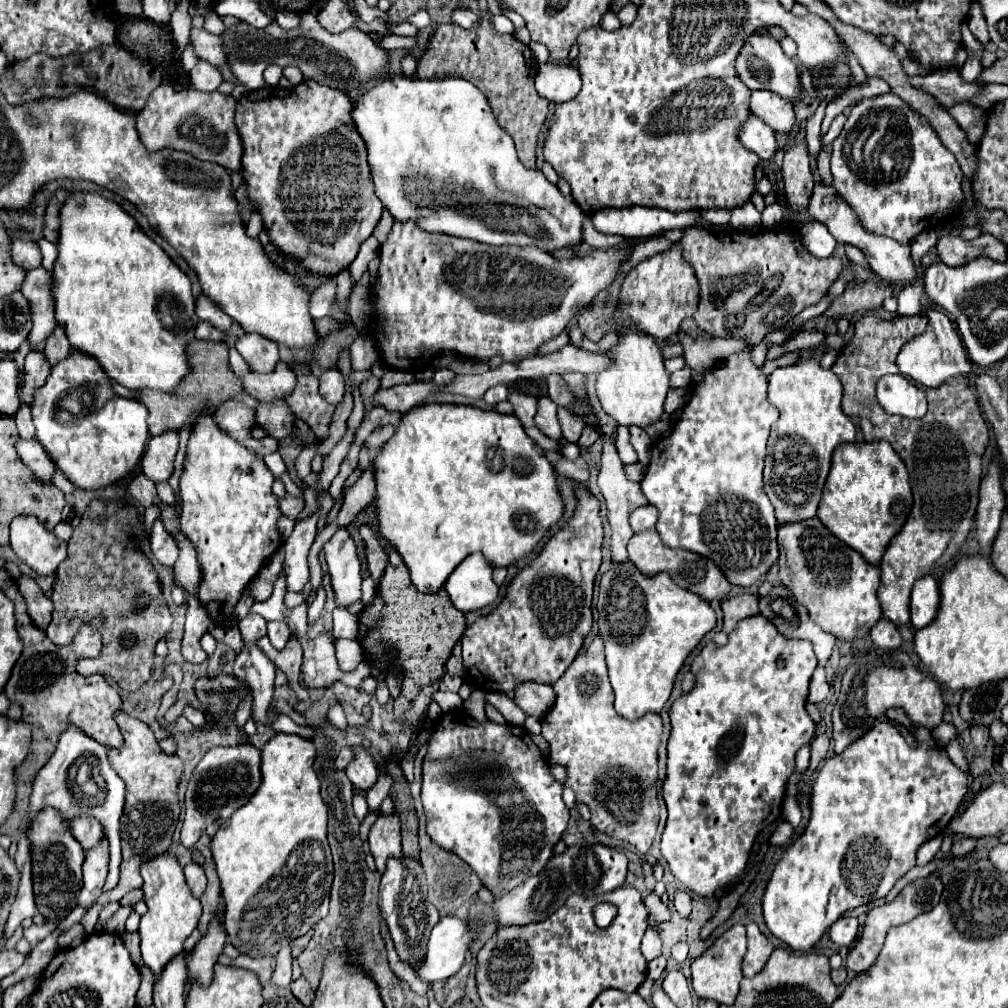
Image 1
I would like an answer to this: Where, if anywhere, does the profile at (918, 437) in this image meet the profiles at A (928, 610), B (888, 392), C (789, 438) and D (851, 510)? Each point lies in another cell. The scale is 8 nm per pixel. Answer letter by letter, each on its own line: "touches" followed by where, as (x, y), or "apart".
A: touches (911, 596)
B: touches (899, 414)
C: touches (842, 394)
D: touches (909, 483)

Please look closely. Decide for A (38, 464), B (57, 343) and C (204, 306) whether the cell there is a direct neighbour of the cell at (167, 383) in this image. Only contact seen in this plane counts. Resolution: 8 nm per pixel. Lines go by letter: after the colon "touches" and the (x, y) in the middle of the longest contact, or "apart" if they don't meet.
A: apart
B: touches (65, 334)
C: touches (195, 311)

